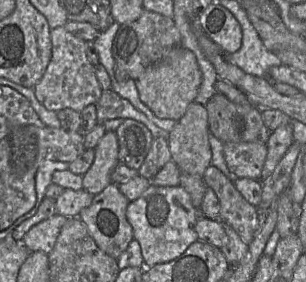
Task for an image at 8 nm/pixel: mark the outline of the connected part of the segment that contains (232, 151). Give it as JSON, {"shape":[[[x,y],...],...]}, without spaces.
{"shape":[[[227,142],[223,145],[226,165],[238,178],[260,180],[267,156],[266,144],[256,142]]]}

